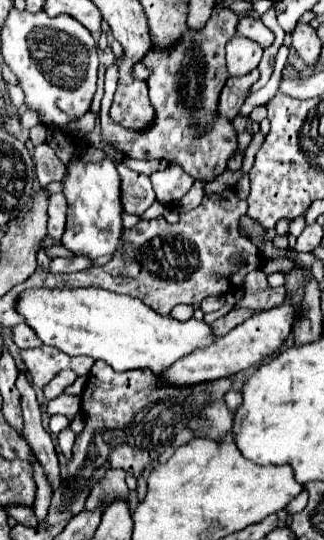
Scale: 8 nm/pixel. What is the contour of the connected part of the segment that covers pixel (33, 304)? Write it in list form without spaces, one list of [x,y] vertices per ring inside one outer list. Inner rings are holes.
[[[95,287],[31,289],[19,297],[17,311],[39,335],[43,345],[57,347],[71,357],[87,355],[95,361],[101,359],[117,373],[131,369],[151,369],[153,373],[161,373],[181,357],[205,349],[217,339],[211,325],[205,321],[177,321],[171,315],[163,317],[135,297]]]

